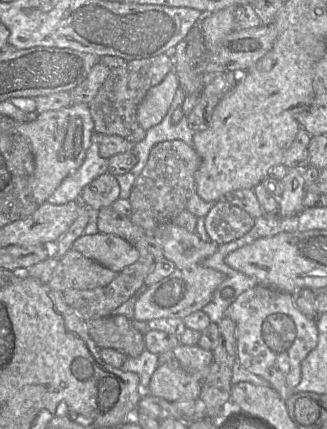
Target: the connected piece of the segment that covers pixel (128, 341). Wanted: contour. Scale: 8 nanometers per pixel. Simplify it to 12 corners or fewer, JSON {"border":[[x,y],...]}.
{"border":[[124,315],[88,320],[97,346],[127,357],[145,350],[144,336]]}

